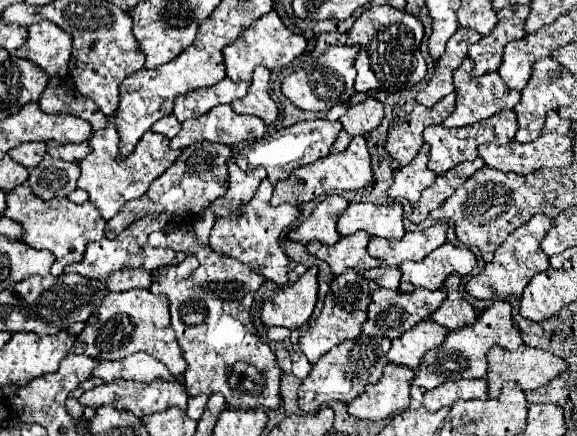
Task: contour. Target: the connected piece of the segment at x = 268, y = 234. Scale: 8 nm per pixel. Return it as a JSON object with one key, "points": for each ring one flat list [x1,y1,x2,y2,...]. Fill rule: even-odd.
{"points":[[263,180,253,196,253,200,243,208,241,214,231,214,227,218,217,218,215,226,211,230,211,248,247,264,253,272,263,276,265,280,273,280,279,286,287,284,287,274,289,274,289,258,283,252,279,244,279,234,283,228,287,228,293,220,299,218,301,210,299,206,271,206,269,198,273,194,273,184,269,180]]}

